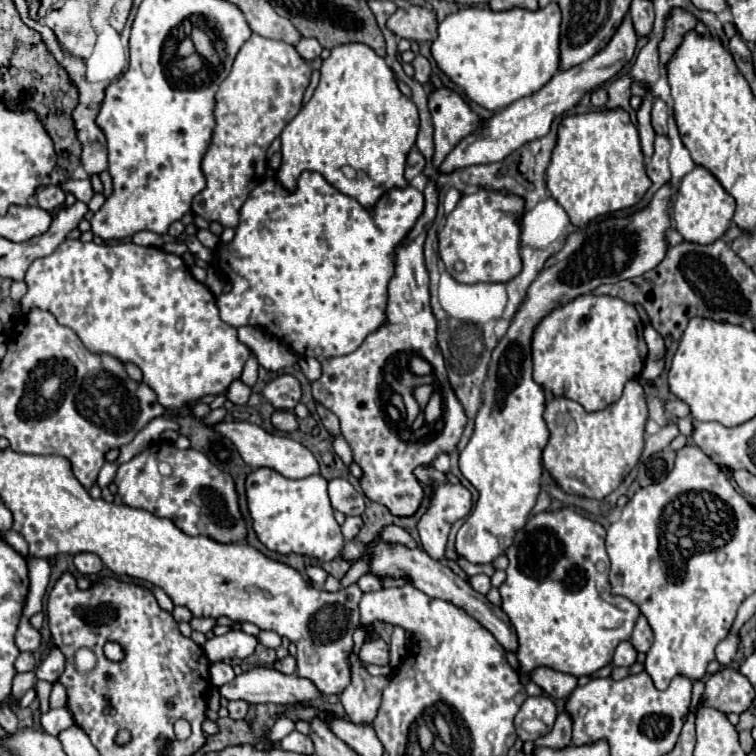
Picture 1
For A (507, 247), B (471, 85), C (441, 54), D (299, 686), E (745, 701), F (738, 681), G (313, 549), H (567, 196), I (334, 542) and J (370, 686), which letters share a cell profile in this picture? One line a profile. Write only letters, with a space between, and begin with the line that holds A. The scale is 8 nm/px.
A
B C
D
E F
G I
H
J

